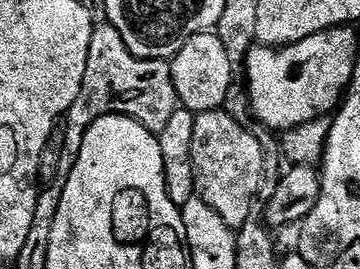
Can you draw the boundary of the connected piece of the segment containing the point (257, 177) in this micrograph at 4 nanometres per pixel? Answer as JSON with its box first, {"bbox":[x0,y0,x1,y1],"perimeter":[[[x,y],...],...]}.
{"bbox":[192,108,266,231],"perimeter":[[[223,108],[198,113],[194,119],[194,155],[192,158],[194,159],[194,179],[198,196],[210,207],[214,207],[214,211],[222,215],[222,219],[231,229],[239,231],[246,223],[246,219],[254,215],[255,209],[252,208],[255,207],[260,192],[262,192],[261,197],[265,192],[264,165],[266,166],[266,158],[259,137],[254,136],[249,126],[238,123],[229,113],[225,113]]]}

